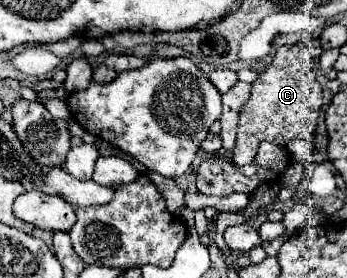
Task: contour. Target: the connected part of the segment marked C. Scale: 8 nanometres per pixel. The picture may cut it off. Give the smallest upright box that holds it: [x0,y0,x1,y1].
[232,45,322,167]

